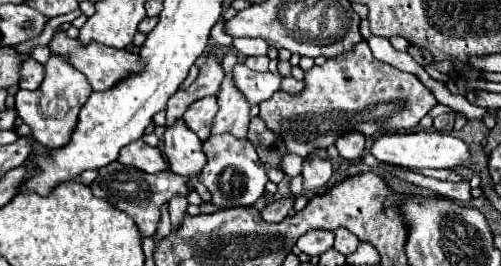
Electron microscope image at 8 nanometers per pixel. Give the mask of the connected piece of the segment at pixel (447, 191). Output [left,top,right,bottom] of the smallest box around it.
[427,177,471,203]

